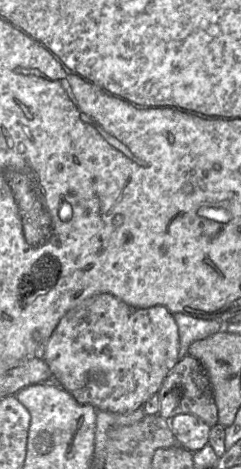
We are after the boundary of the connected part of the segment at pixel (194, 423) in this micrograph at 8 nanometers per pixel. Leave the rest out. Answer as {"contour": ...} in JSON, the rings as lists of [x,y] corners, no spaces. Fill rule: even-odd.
{"contour":[[[178,414],[169,423],[177,443],[192,453],[209,442],[211,428],[195,415]]]}

